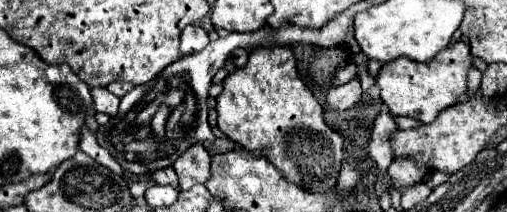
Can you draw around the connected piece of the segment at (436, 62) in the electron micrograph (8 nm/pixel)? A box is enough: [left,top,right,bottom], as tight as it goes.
[377,42,471,124]

